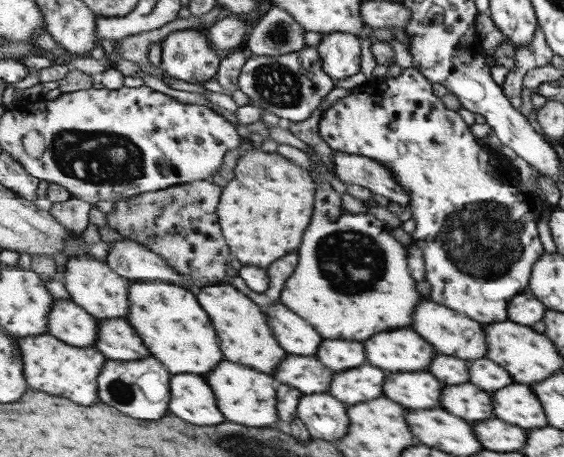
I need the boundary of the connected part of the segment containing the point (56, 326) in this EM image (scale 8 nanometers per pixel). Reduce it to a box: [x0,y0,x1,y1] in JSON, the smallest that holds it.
[48,299,99,349]

